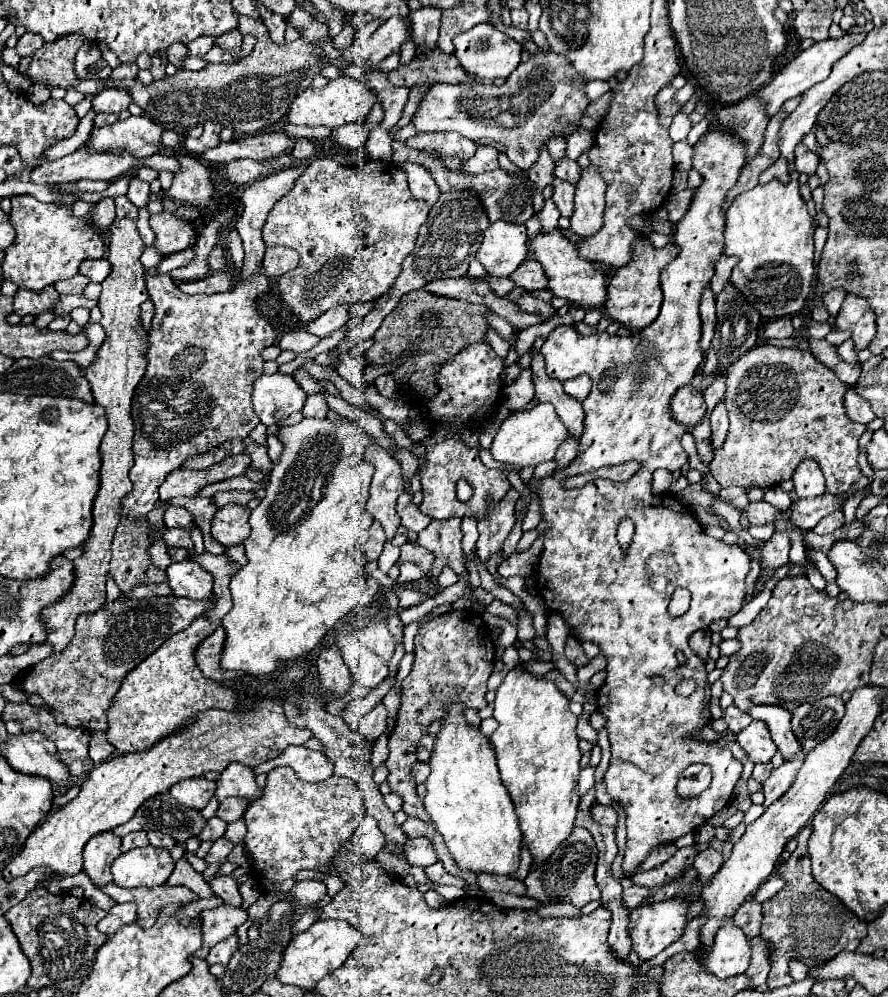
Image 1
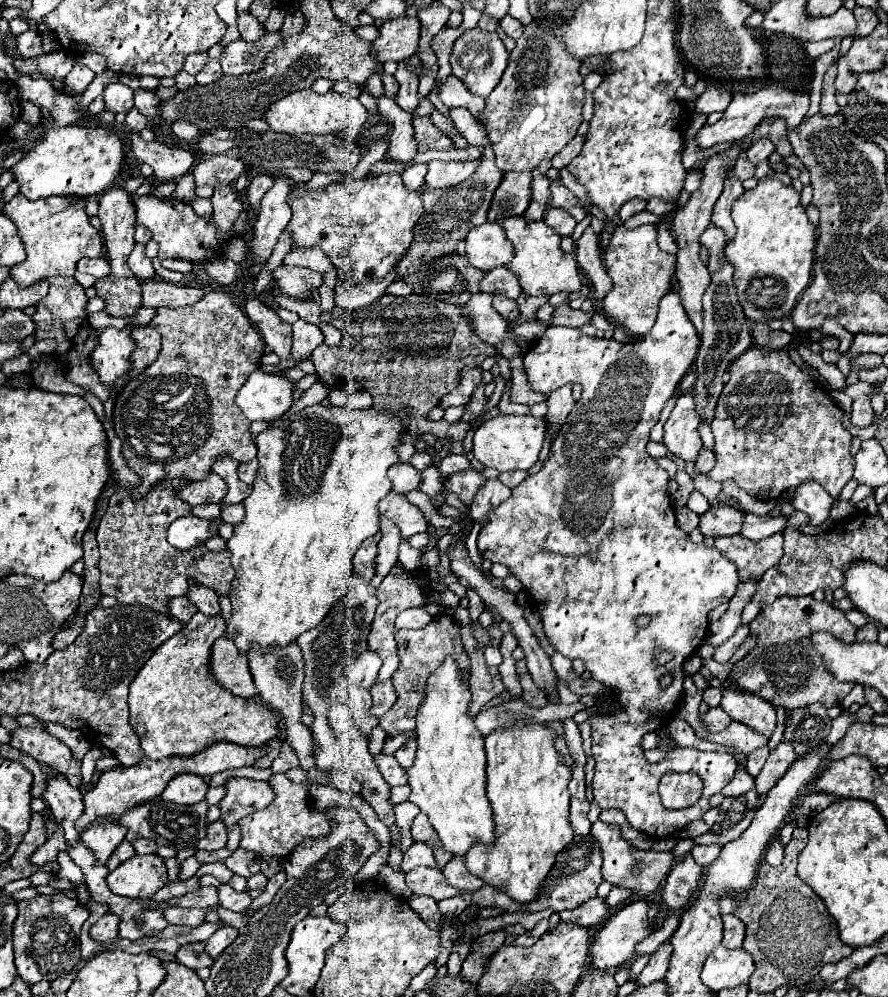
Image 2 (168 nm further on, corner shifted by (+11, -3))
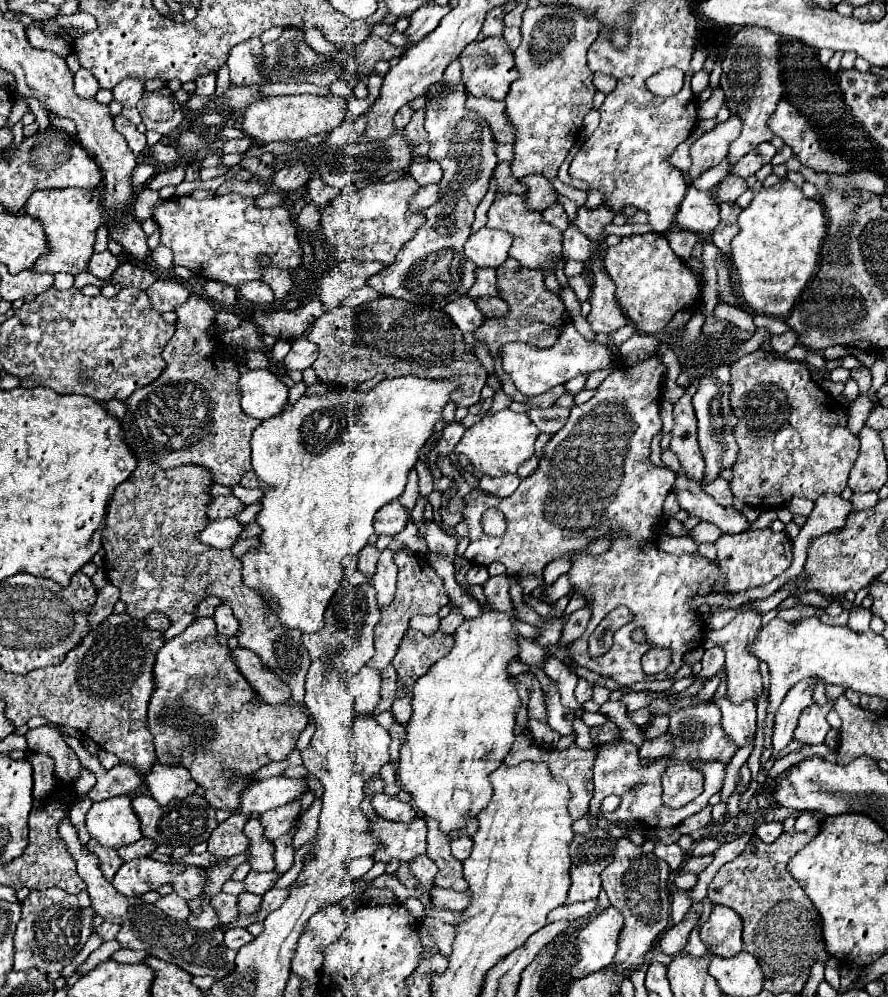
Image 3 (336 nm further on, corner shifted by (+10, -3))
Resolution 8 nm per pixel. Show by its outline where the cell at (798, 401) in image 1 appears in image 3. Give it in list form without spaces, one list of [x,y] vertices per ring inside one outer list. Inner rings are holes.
[[[758,349],[738,359],[730,369],[730,405],[738,417],[734,439],[740,447],[732,467],[730,489],[748,507],[784,507],[794,497],[816,501],[820,495],[840,495],[848,485],[848,473],[856,463],[860,441],[846,427],[846,409],[810,379],[804,361],[790,361]]]

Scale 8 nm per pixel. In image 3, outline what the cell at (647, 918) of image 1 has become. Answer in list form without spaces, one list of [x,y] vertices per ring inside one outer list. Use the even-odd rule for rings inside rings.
[[[608,907],[576,933],[576,963],[568,969],[572,979],[582,979],[612,963],[622,925],[622,915],[614,907]]]

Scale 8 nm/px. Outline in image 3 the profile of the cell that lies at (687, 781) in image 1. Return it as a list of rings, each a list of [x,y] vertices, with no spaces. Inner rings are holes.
[[[708,701],[696,707],[688,707],[688,709],[680,709],[674,711],[670,715],[670,727],[668,733],[672,737],[672,751],[668,753],[668,759],[672,757],[672,765],[666,767],[664,775],[662,775],[662,803],[666,807],[678,809],[684,807],[686,803],[690,803],[692,799],[696,799],[702,793],[704,787],[704,779],[698,767],[694,767],[696,761],[700,763],[712,763],[712,761],[720,761],[724,765],[728,765],[732,761],[732,757],[736,755],[738,747],[724,735],[722,723],[720,723],[720,709]]]

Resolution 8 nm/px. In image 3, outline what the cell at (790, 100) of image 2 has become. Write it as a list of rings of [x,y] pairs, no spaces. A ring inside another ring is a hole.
[[[730,117],[726,123],[718,123],[714,131],[704,133],[692,147],[690,147],[690,159],[692,165],[688,169],[688,177],[694,181],[698,179],[704,171],[716,167],[724,157],[730,147],[730,143],[740,135],[740,119]]]

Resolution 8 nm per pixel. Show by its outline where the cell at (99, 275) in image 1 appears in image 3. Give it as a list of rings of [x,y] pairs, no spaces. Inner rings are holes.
[[[104,251],[104,253],[98,253],[98,255],[92,255],[90,265],[88,265],[90,273],[96,275],[96,277],[100,277],[100,279],[108,279],[108,277],[114,273],[116,267],[118,267],[118,259],[116,259],[110,251]]]

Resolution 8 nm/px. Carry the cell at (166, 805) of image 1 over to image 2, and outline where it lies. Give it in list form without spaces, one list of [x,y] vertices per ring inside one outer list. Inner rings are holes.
[[[151,799],[147,803],[141,803],[129,811],[123,813],[123,817],[119,819],[119,823],[127,829],[125,839],[127,841],[135,841],[139,837],[147,837],[157,841],[159,845],[167,845],[173,847],[177,851],[181,849],[191,849],[195,847],[195,843],[205,837],[205,815],[207,815],[207,803],[201,801],[197,805],[175,805],[175,803],[167,803],[163,799]]]

